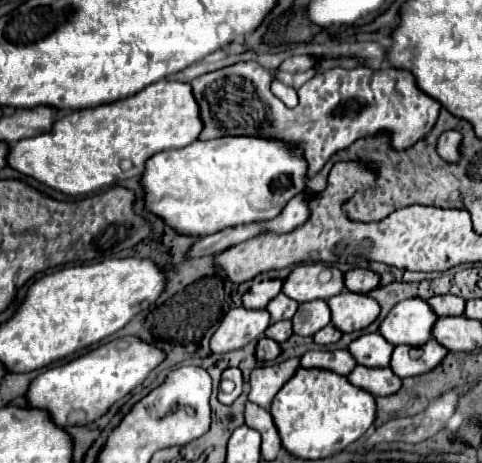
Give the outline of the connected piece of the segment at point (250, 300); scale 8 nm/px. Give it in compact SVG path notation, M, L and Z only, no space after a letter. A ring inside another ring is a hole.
M259 280L251 286L251 290L243 296L245 308L265 308L269 300L273 300L283 288L283 280Z

